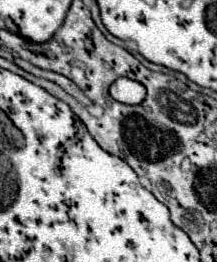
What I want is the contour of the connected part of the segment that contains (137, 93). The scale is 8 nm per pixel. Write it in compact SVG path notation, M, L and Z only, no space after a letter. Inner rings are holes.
M115 80L109 92L115 100L123 104L141 104L145 98L145 88L139 88L135 80Z

